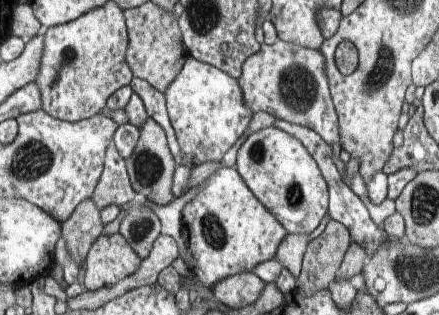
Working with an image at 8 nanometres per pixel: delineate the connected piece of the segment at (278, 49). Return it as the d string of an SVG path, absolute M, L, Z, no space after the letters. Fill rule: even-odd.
M277 40L274 44L260 44L260 51L248 56L238 77L243 98L252 113L266 111L276 118L315 131L327 144L340 143L336 107L330 95L326 75L326 59L320 50ZM296 69L296 83L294 83Z

